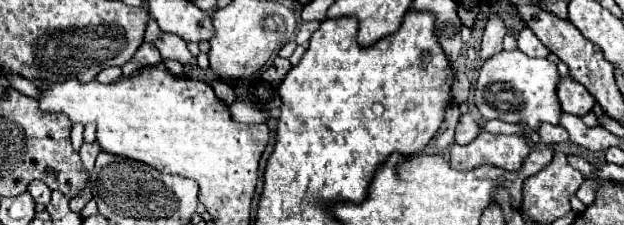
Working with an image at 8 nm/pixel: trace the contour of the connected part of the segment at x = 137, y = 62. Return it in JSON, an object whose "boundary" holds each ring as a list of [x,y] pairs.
{"boundary":[[[142,43],[140,49],[136,51],[136,55],[122,67],[122,73],[124,73],[124,77],[128,77],[128,75],[132,75],[144,67],[156,67],[160,63],[162,63],[160,51],[150,43]]]}

